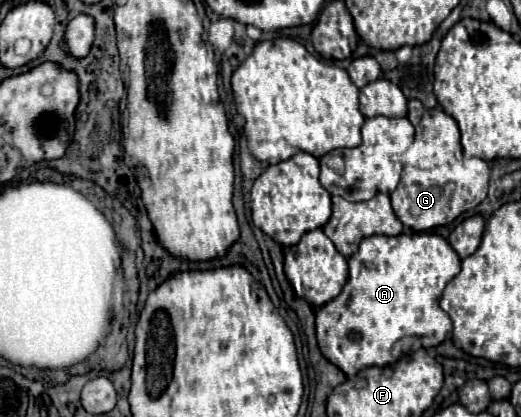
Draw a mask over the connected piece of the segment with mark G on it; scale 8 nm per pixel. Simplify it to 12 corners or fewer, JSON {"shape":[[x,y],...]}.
{"shape":[[428,110],[390,194],[416,232],[450,224],[488,192],[456,120]]}

